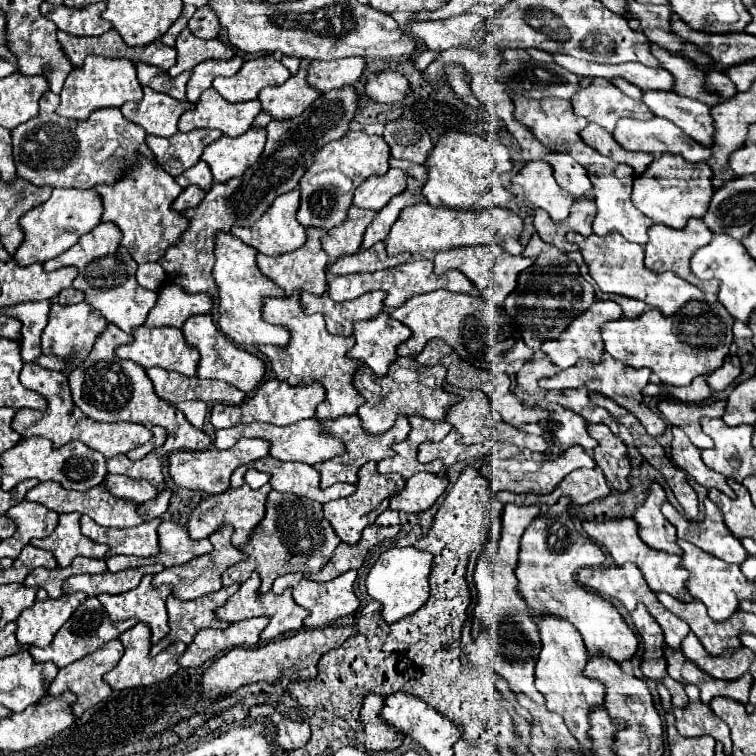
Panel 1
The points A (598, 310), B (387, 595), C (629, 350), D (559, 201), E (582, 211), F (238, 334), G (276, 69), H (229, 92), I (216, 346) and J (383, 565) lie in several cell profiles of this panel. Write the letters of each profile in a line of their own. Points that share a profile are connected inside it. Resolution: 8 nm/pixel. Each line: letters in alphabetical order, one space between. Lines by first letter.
A
B J
C
D
E
F
G H
I

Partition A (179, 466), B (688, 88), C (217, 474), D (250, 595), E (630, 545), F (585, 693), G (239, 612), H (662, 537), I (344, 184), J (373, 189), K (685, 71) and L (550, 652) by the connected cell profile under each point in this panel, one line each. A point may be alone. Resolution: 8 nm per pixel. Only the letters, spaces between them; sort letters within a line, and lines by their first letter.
A C
B K
D G
E
F L
H
I
J

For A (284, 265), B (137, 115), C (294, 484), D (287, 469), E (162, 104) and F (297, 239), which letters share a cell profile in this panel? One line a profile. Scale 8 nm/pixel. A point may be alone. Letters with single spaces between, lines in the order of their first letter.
A
B E
C D
F

